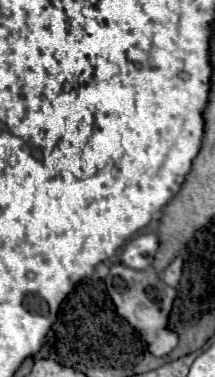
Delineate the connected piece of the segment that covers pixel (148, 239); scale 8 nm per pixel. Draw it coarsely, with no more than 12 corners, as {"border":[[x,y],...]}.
{"border":[[138,235],[124,247],[120,263],[148,269],[158,249],[158,235]]}

